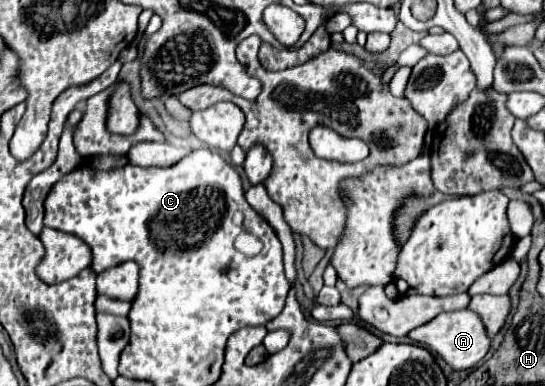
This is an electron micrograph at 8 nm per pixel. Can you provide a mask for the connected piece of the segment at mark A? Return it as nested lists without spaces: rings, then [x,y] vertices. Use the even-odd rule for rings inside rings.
[[[457,310],[457,312],[443,312],[435,316],[431,322],[417,326],[407,334],[407,338],[431,352],[437,352],[453,370],[471,370],[475,364],[487,354],[489,350],[489,338],[483,330],[483,324],[479,322],[479,316],[471,310]]]

